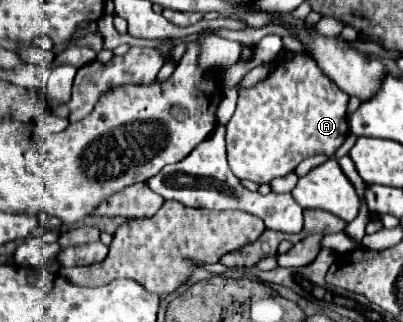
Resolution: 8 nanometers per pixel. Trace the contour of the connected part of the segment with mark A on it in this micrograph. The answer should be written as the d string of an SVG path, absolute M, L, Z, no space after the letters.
M293 52L291 58L283 58L283 62L253 88L239 88L237 110L227 124L227 162L231 172L239 180L251 180L257 184L269 184L273 178L287 176L297 168L297 164L315 154L323 154L333 158L337 148L345 142L349 134L347 124L347 102L349 96L325 78L325 74L315 66L315 60L303 52Z

